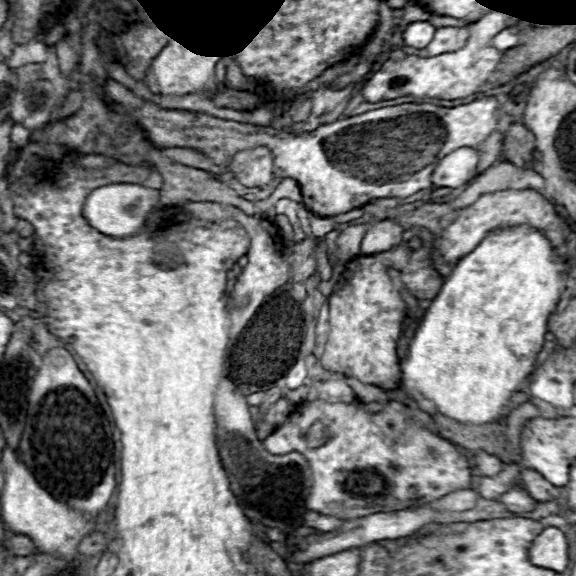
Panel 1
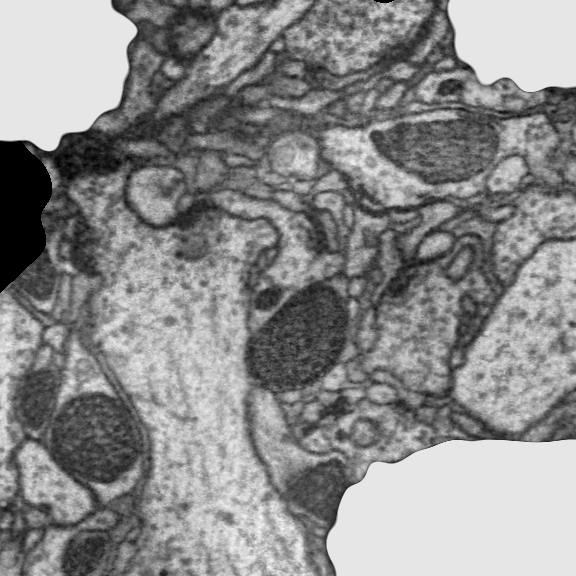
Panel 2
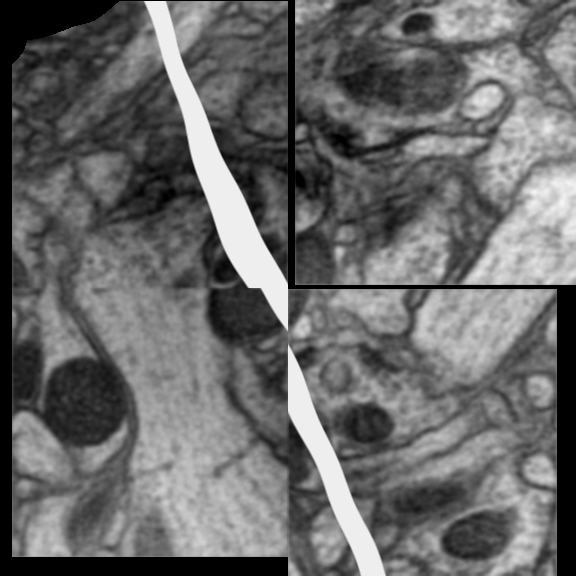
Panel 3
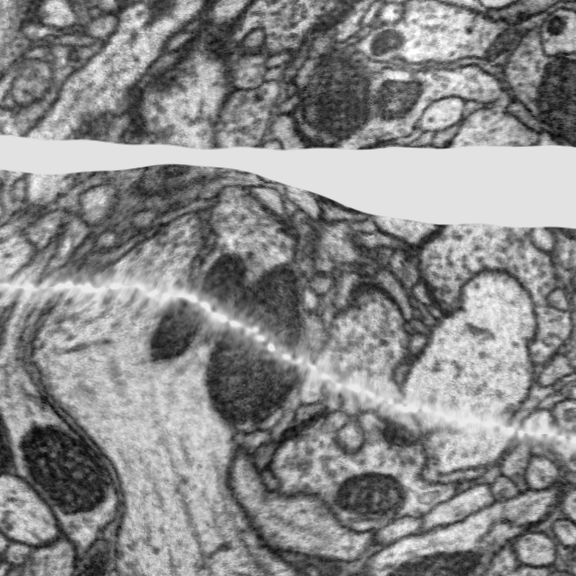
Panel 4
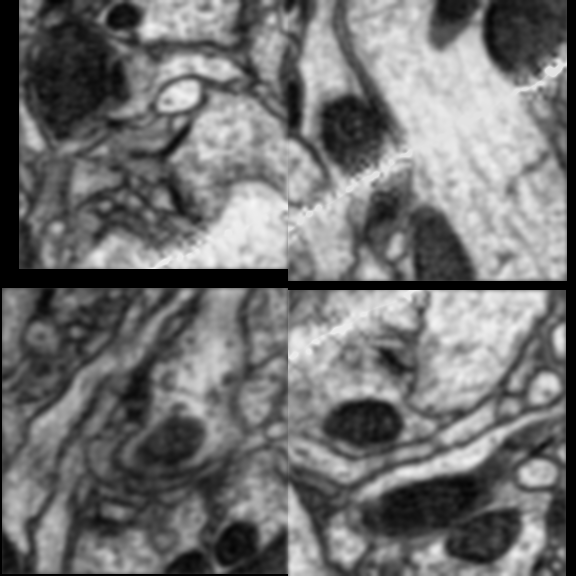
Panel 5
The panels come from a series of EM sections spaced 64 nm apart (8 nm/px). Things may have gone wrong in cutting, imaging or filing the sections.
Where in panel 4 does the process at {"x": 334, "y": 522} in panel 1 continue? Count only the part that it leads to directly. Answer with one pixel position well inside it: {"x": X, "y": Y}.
{"x": 404, "y": 527}

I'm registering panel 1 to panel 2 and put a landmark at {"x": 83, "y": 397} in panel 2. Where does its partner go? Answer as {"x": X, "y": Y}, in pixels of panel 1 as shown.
{"x": 57, "y": 391}

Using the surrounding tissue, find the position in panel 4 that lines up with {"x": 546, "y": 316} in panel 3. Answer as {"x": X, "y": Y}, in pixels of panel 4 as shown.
{"x": 522, "y": 411}

